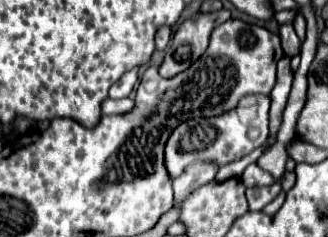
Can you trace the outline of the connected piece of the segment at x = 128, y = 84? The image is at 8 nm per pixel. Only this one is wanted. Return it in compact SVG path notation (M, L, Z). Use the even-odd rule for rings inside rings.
M134 67L134 69L130 69L116 85L113 85L109 89L109 97L113 99L122 99L122 97L128 97L130 93L132 93L132 89L134 89L134 85L136 85L136 81L138 81L138 67Z

